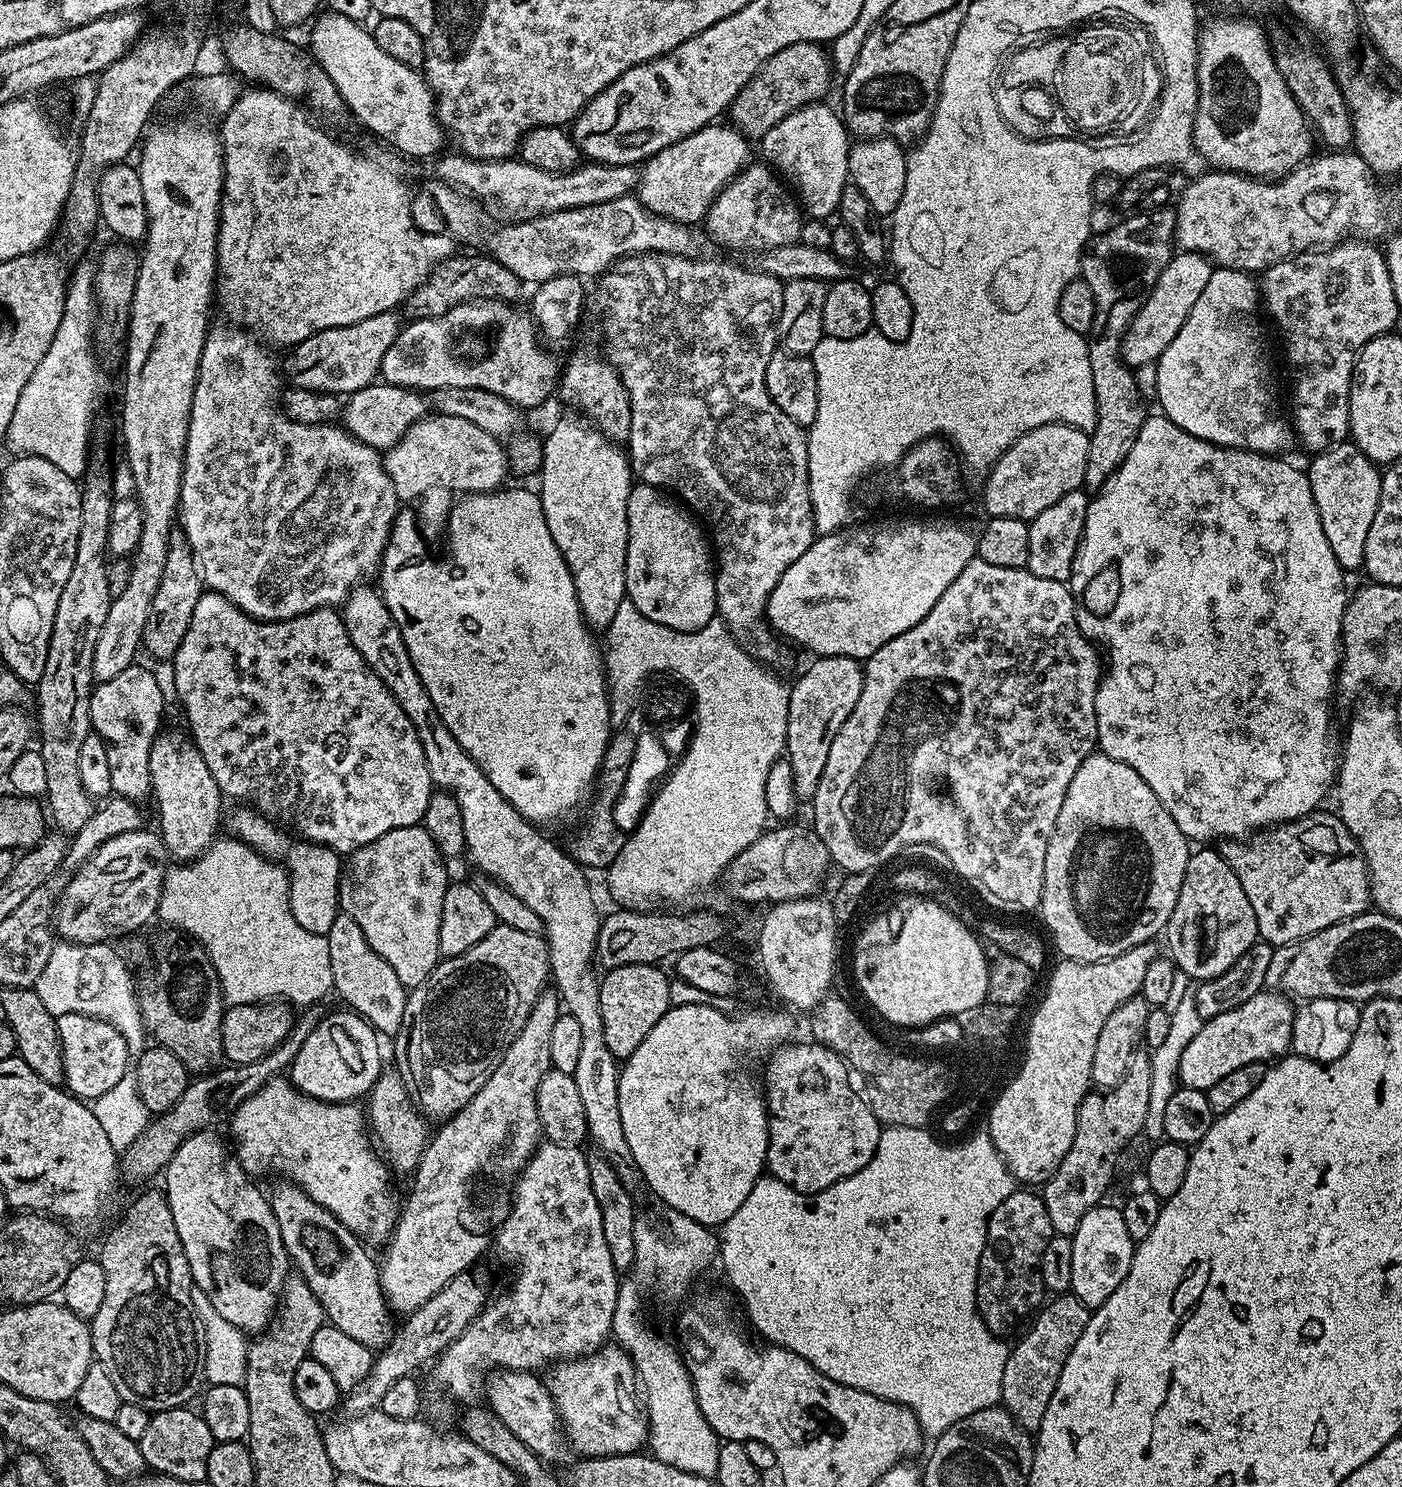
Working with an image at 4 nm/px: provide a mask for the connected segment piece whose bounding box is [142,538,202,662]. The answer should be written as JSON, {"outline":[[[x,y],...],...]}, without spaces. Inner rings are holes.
{"outline":[[[176,538],[169,543],[166,554],[166,566],[162,570],[162,578],[158,582],[158,592],[154,594],[154,602],[150,610],[150,618],[144,631],[143,651],[164,662],[175,656],[182,638],[186,638],[186,630],[190,626],[190,618],[194,614],[194,606],[198,606],[198,598],[202,591],[200,571],[183,539]]]}

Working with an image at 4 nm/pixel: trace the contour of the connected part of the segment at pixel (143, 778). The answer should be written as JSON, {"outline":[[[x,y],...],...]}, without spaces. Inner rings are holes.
{"outline":[[[136,670],[118,674],[118,678],[110,678],[110,682],[97,683],[90,698],[90,718],[92,732],[106,742],[113,793],[127,800],[144,802],[152,796],[150,746],[162,728],[164,692],[160,688],[152,688],[156,684],[152,676],[144,680],[148,688],[139,688],[139,684],[140,676]]]}

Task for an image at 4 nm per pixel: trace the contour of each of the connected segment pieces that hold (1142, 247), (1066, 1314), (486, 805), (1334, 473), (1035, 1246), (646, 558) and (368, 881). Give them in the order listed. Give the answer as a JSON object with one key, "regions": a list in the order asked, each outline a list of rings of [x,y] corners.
{"regions":[[[[1175,207],[1152,208],[1141,216],[1128,214],[1121,224],[1113,226],[1109,232],[1089,243],[1080,260],[1080,276],[1090,286],[1094,294],[1096,317],[1090,333],[1088,357],[1090,374],[1094,378],[1096,395],[1096,424],[1088,437],[1088,457],[1083,487],[1098,490],[1122,466],[1138,430],[1142,430],[1146,419],[1144,396],[1140,393],[1137,373],[1125,364],[1122,355],[1124,335],[1140,307],[1146,302],[1158,274],[1174,255],[1176,238]]],[[[1057,1295],[1035,1313],[1032,1329],[1013,1348],[1011,1345],[1005,1355],[1000,1399],[1003,1407],[1028,1433],[1039,1432],[1042,1418],[1046,1418],[1046,1406],[1050,1406],[1050,1398],[1054,1398],[1054,1390],[1060,1381],[1062,1366],[1066,1366],[1070,1350],[1074,1350],[1078,1338],[1082,1338],[1089,1315],[1090,1309],[1077,1296]]],[[[361,586],[352,590],[351,596],[342,605],[344,625],[350,634],[350,642],[366,658],[366,662],[380,678],[386,687],[394,694],[398,706],[406,710],[406,718],[418,730],[418,738],[422,742],[422,750],[426,754],[426,762],[430,766],[430,778],[433,785],[440,790],[450,790],[452,797],[458,802],[458,810],[462,810],[462,830],[464,831],[464,847],[467,855],[485,872],[488,878],[499,881],[530,906],[534,913],[544,923],[544,932],[552,958],[551,975],[554,977],[555,991],[558,993],[567,1015],[577,1019],[582,1029],[582,1047],[578,1057],[578,1066],[572,1071],[574,1082],[578,1082],[578,1094],[582,1094],[582,1106],[586,1109],[588,1135],[596,1142],[599,1155],[606,1157],[612,1163],[618,1178],[629,1190],[641,1187],[640,1172],[636,1169],[634,1158],[630,1154],[630,1146],[626,1146],[626,1134],[622,1134],[622,1110],[618,1110],[618,1082],[620,1081],[621,1065],[616,1056],[610,1054],[610,1046],[606,1046],[606,1030],[602,1030],[602,1006],[600,1005],[600,980],[596,960],[596,939],[600,929],[601,913],[596,913],[596,900],[592,897],[592,888],[588,885],[585,869],[577,864],[563,847],[560,848],[552,840],[543,836],[537,825],[531,824],[502,794],[494,788],[494,782],[482,774],[479,766],[472,761],[470,754],[458,746],[454,734],[442,722],[438,710],[434,710],[434,702],[430,702],[430,694],[426,694],[426,686],[422,686],[422,678],[418,678],[418,670],[414,670],[414,662],[406,650],[406,642],[402,642],[402,634],[386,606],[383,596],[372,586]]],[[[1351,442],[1335,444],[1333,448],[1313,455],[1311,460],[1312,465],[1307,465],[1306,471],[1314,494],[1314,506],[1318,506],[1318,518],[1322,518],[1322,530],[1326,530],[1326,542],[1330,542],[1330,550],[1334,550],[1334,558],[1341,568],[1363,569],[1366,534],[1370,534],[1382,494],[1381,469]]],[[[1014,1190],[1010,1198],[998,1202],[998,1210],[988,1219],[988,1237],[976,1279],[976,1305],[988,1329],[997,1334],[1010,1331],[1020,1316],[1031,1317],[1046,1300],[1040,1263],[1042,1250],[1046,1250],[1054,1233],[1043,1195],[1032,1192]]],[[[643,482],[633,483],[630,502],[626,504],[626,514],[628,515],[627,599],[632,600],[634,606],[638,606],[638,610],[646,614],[646,618],[650,618],[650,622],[658,622],[662,626],[674,629],[675,632],[693,632],[709,624],[717,615],[714,552],[710,547],[709,537],[698,523],[697,517],[683,503],[673,499],[667,491]]],[[[420,824],[406,826],[402,830],[390,830],[390,834],[382,834],[374,842],[362,846],[351,853],[343,861],[340,874],[340,906],[342,911],[354,922],[362,934],[366,934],[366,942],[374,946],[386,962],[390,962],[394,974],[398,974],[398,982],[411,990],[417,988],[440,963],[442,957],[438,946],[438,932],[442,930],[442,898],[446,898],[446,890],[450,883],[446,858],[434,846],[434,838]]]]}

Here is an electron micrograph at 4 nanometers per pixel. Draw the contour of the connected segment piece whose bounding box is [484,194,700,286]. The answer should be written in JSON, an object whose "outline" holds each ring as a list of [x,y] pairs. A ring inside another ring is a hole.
{"outline":[[[629,194],[622,198],[614,198],[610,202],[598,202],[592,206],[578,206],[567,208],[557,212],[546,212],[542,216],[533,216],[530,220],[517,219],[516,224],[504,224],[493,232],[484,236],[484,244],[487,255],[497,260],[506,270],[510,270],[521,282],[530,282],[535,286],[543,280],[549,280],[562,274],[570,274],[581,278],[599,277],[608,271],[617,260],[623,260],[626,256],[638,256],[641,254],[655,254],[666,252],[675,256],[688,256],[700,240],[695,236],[693,229],[687,224],[679,224],[673,220],[667,220],[654,215],[646,210],[635,195]]]}

